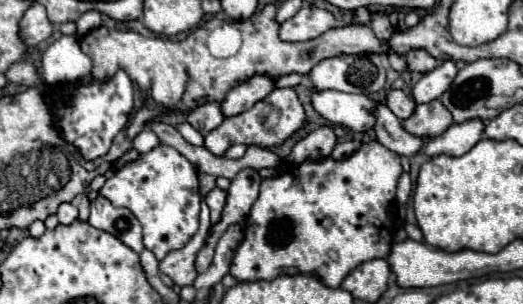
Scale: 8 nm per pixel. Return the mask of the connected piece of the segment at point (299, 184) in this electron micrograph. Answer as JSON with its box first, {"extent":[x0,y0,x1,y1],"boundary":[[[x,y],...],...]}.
{"extent":[230,142,400,288],"boundary":[[[368,142],[344,160],[306,160],[290,172],[266,178],[260,186],[260,196],[250,210],[244,228],[244,240],[234,252],[230,274],[238,282],[258,282],[274,280],[278,276],[314,274],[328,288],[338,288],[344,276],[358,264],[374,258],[386,258],[390,254],[392,236],[384,228],[384,220],[390,220],[388,206],[390,202],[394,202],[396,180],[400,174],[400,156],[392,150],[386,150],[386,146],[382,146],[380,142]]]}

